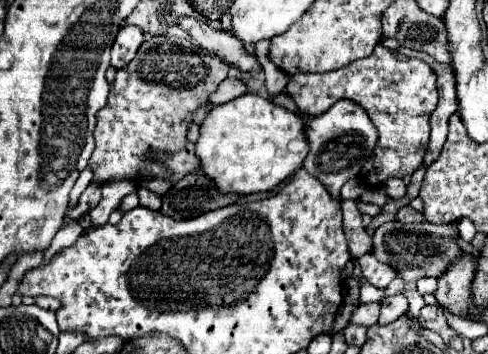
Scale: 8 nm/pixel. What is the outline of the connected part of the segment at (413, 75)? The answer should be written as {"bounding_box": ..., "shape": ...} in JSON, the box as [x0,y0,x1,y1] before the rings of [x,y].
{"bounding_box":[284,45,438,183],"shape":[[[376,45],[370,57],[358,59],[342,69],[292,75],[284,93],[294,99],[300,113],[308,115],[320,115],[340,99],[350,99],[352,103],[360,105],[378,129],[378,145],[372,153],[374,169],[380,171],[376,173],[378,183],[392,177],[402,179],[412,175],[422,165],[430,137],[428,119],[438,103],[436,73],[428,63]]]}

